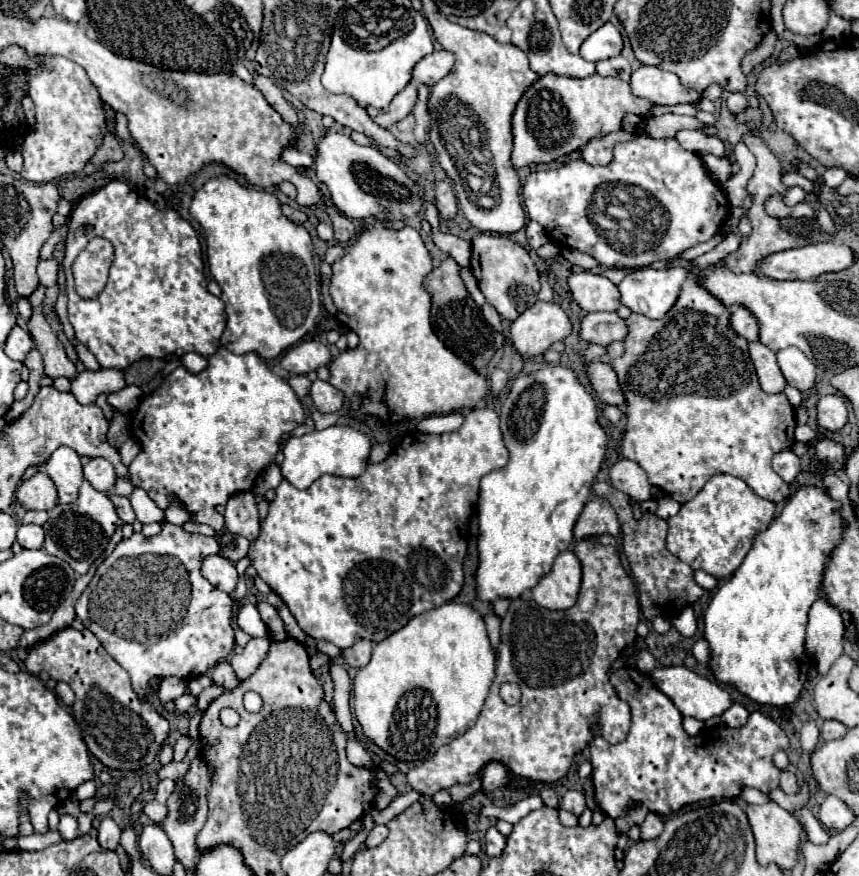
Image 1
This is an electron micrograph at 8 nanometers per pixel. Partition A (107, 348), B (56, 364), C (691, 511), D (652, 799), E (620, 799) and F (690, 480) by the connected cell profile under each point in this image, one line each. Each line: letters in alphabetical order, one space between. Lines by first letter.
A
B
C
D E
F

